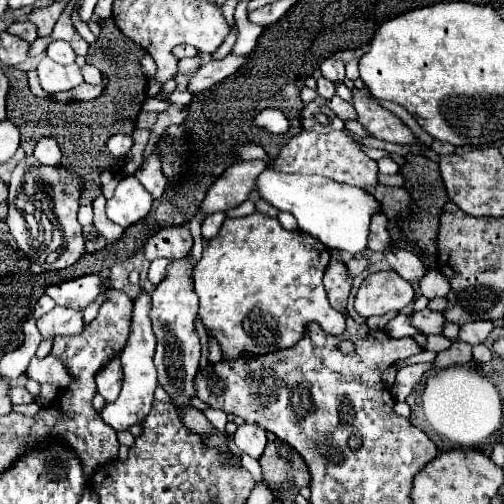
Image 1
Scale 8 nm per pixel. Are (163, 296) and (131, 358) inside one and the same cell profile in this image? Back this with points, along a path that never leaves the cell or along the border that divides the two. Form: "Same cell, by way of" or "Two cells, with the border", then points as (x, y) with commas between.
Two cells, with the border (151, 294), (149, 318), (157, 341), (153, 362), (157, 369), (159, 386)

